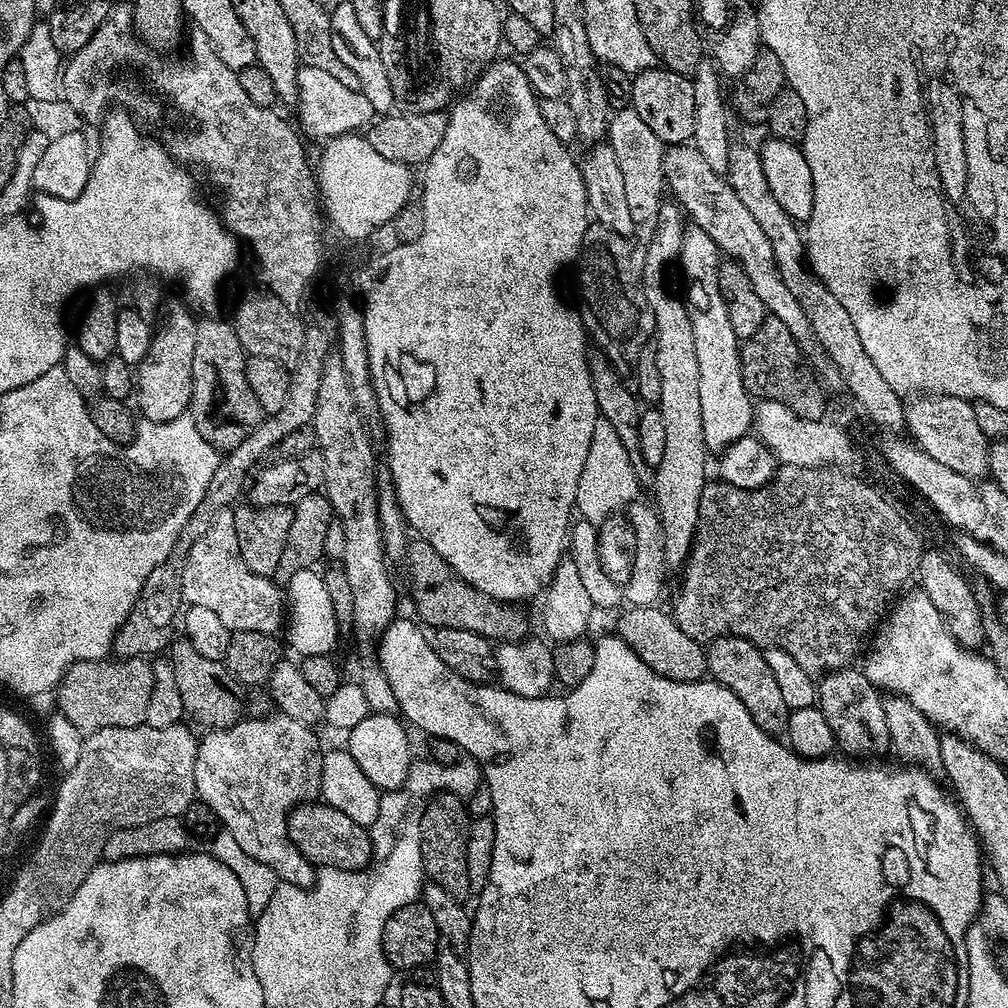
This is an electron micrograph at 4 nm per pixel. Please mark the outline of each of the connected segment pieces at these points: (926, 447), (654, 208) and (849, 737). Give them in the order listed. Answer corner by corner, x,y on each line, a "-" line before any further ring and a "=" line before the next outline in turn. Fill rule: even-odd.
921,395
904,409
907,435
912,435
915,447
921,448
930,458
973,478
988,476
988,449
990,441
978,426
976,409
971,403
957,396
=
620,106
608,118
608,134
606,142
614,150
614,158
618,158
618,170
622,170
622,182
626,189
626,202
630,215
634,217
637,229
651,229
658,218
658,210
666,203
666,181
664,179
664,153
666,146
642,122
638,110
631,106
=
849,666
827,673
818,684
818,707
834,730
836,748
848,758
880,758
891,749
890,730
886,726
886,710
879,688
864,677
863,671

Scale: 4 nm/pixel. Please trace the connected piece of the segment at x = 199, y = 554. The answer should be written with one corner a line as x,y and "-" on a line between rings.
223,508
214,518
214,522
210,522
210,530
206,530
206,534
202,534
202,538
198,538
194,546
190,546
190,554
182,570
180,594
185,605
203,606
205,610
218,614
222,626
226,626
229,633
254,630
276,634
279,633
279,628
281,631
286,620
286,596
281,585
277,584
275,579
254,574
254,570
250,570
246,562
242,562
242,550
238,550
238,534
234,530
232,508

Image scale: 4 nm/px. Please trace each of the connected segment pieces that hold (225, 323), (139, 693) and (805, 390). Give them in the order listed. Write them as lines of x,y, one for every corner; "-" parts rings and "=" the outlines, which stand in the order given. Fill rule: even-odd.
204,318
197,323
196,337
194,338
194,366
192,367
192,403
190,405
190,415
194,423
198,426
198,434
202,434
202,438
206,438
206,442
210,442
217,450
227,450
238,446
238,442
242,442
242,438
246,438
250,434
254,434
254,430
263,422
265,413
262,406
258,402
258,398
254,398
254,390
250,390
250,382
246,382
246,353
242,342
238,342
238,334
232,329
231,323
227,319
212,320
216,318
=
105,658
80,660
70,666
60,679
54,697
60,703
59,715
78,726
81,734
97,732
99,728
136,728
146,721
146,705
154,690
152,665
144,658
=
765,315
762,326
758,326
758,331
750,334
750,338
743,340
739,350
742,378
744,385
748,387
749,396
757,401
782,402
782,406
794,410
798,418
825,419
821,381
800,351
794,334
790,334
790,330
786,330
786,325
778,322
776,316

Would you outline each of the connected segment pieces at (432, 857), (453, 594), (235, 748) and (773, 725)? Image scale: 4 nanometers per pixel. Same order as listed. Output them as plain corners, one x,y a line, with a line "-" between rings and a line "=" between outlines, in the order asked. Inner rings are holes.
440,794
423,805
420,814
420,849
424,875
431,883
442,886
450,895
464,898
469,895
466,874
466,838
470,815
464,809
465,801
451,794
=
419,538
409,539
407,564
412,604
417,612
415,615
429,629
474,630
474,634
482,634
493,642
519,642
529,635
528,616
520,609
523,607
519,603
495,600
490,598
490,594
482,594
482,590
470,586
450,567
446,558
442,558
442,554
430,546
430,542
=
279,714
265,716
260,720
252,720
249,718
241,719
239,724
230,726
229,728
213,728
205,731
199,737
196,746
196,762
194,764
194,780
196,782
196,794
199,803
210,806
210,810
214,810
214,814
218,814
221,825
226,831
233,836
235,842
238,842
241,849
250,856
257,859
262,866
268,866
276,872
276,876
280,882
285,884
293,884
299,888
310,888
316,880
317,869
296,849
294,842
290,842
288,837
288,816
292,813
293,808
297,804
306,804
315,801
320,796
320,787
322,786
322,762
324,761
324,752
320,748
320,740
315,736
313,729
309,725
302,722
294,722
294,718
286,718
=
723,636
707,645
708,676
722,686
726,686
750,710
750,718
766,730
766,734
777,738
783,737
788,730
788,714
790,709
778,687
778,681
766,663
762,649
754,642
741,636

